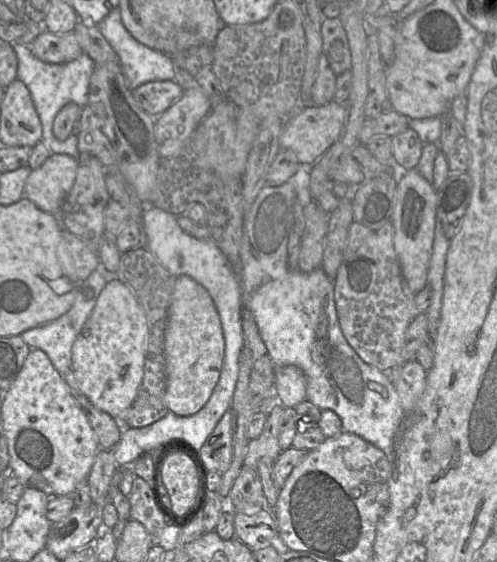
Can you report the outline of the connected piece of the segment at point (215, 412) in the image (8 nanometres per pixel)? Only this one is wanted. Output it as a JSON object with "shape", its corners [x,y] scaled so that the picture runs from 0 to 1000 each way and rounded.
{"shape":[[[581,322],[573,324],[563,331],[531,331],[527,338],[517,347],[513,358],[509,359],[503,374],[493,383],[491,400],[489,400],[489,420],[483,436],[483,459],[487,468],[487,480],[483,488],[473,488],[467,480],[467,475],[451,452],[445,445],[437,440],[433,431],[423,425],[396,425],[386,420],[380,420],[366,406],[360,402],[356,395],[356,384],[350,384],[344,379],[338,379],[322,370],[310,367],[296,367],[292,368],[292,375],[286,384],[286,409],[294,418],[296,423],[296,436],[294,441],[312,456],[312,459],[334,477],[346,489],[360,493],[360,491],[380,491],[400,505],[404,505],[425,527],[437,555],[443,564],[449,596],[453,605],[453,637],[447,653],[447,660],[443,665],[441,678],[433,687],[425,706],[421,708],[419,715],[410,721],[410,724],[398,731],[394,737],[386,740],[358,740],[348,733],[340,731],[328,744],[314,749],[308,754],[302,754],[294,760],[286,762],[264,762],[264,760],[249,760],[245,765],[245,774],[241,786],[233,792],[233,795],[225,801],[227,810],[231,813],[233,824],[239,831],[247,833],[247,836],[266,836],[266,827],[274,819],[278,819],[286,810],[300,808],[310,799],[314,799],[324,788],[350,779],[362,778],[378,785],[392,799],[404,801],[406,794],[410,792],[416,779],[429,769],[441,749],[445,747],[447,740],[459,731],[467,722],[469,705],[473,698],[473,689],[481,667],[481,635],[489,621],[491,605],[489,605],[489,585],[487,585],[487,552],[497,548],[505,553],[523,600],[531,609],[541,635],[545,637],[551,651],[555,655],[592,649],[604,655],[614,671],[616,671],[616,708],[620,714],[630,717],[636,724],[640,724],[646,731],[648,730],[666,730],[676,735],[676,738],[686,746],[690,767],[714,772],[744,790],[753,792],[767,802],[775,806],[781,817],[789,817],[789,785],[793,779],[793,770],[797,770],[801,758],[805,756],[811,746],[811,728],[805,719],[793,681],[789,680],[787,673],[781,669],[781,664],[753,653],[751,649],[734,646],[708,621],[708,617],[700,612],[698,605],[694,603],[680,569],[674,532],[672,532],[672,500],[666,498],[652,480],[642,475],[628,484],[606,484],[600,479],[584,479],[577,470],[577,434],[581,425],[581,416],[586,407],[590,407],[592,399],[592,361],[598,358],[598,345],[596,336],[590,327]]]}

